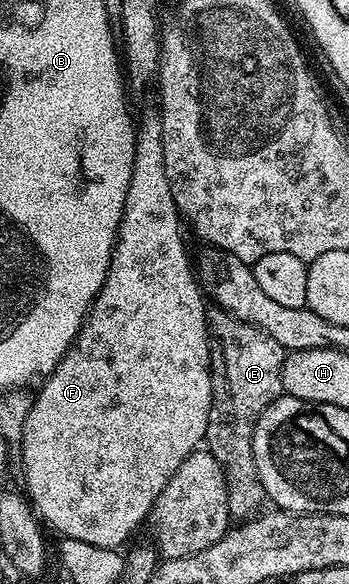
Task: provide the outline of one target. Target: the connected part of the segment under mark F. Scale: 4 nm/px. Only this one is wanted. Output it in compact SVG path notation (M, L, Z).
M152 111L146 114L140 121L138 121L138 128L136 130L136 150L134 151L134 163L132 164L132 174L130 175L130 187L126 191L126 203L124 204L124 214L122 215L122 223L118 227L118 235L116 236L116 246L112 252L112 262L108 268L106 275L106 283L102 287L102 291L97 295L95 301L92 303L92 308L88 310L88 316L84 319L84 325L80 328L80 334L76 337L76 342L68 348L68 353L58 363L58 367L48 378L43 380L39 386L40 394L37 392L32 399L32 406L30 407L30 415L26 415L26 423L24 424L24 439L22 442L22 450L24 449L24 481L28 484L26 496L32 502L32 508L36 510L39 520L45 526L48 525L54 532L60 533L61 538L69 537L70 539L82 539L86 543L94 543L94 547L106 547L107 549L119 550L120 545L127 546L133 540L132 532L141 524L142 526L147 522L148 513L154 507L154 503L158 499L158 495L162 491L162 487L166 487L166 483L170 483L170 479L174 475L174 471L178 471L178 467L182 467L182 463L190 456L194 450L201 448L202 442L208 436L208 423L213 420L214 413L212 413L212 361L208 358L208 341L210 342L210 330L208 327L208 309L206 308L206 294L200 288L200 282L194 272L193 262L188 261L188 253L184 250L184 237L180 234L180 225L182 229L182 218L179 211L176 210L174 203L174 195L172 188L168 182L166 175L166 167L164 166L164 148L162 147L162 119L159 112Z

